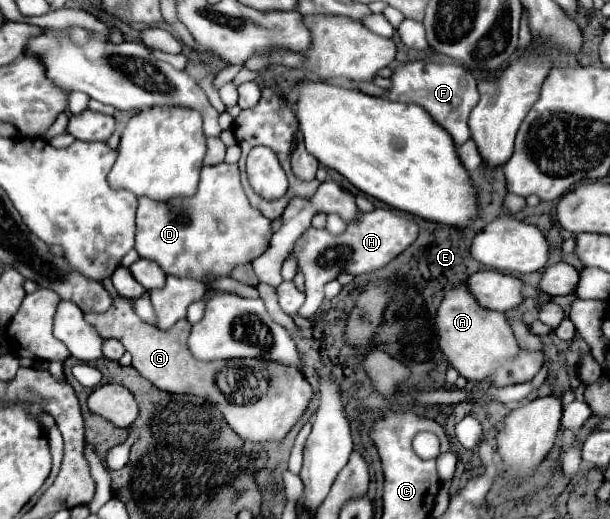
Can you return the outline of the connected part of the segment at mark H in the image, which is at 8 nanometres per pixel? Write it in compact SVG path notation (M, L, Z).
M378 207L372 213L362 213L362 221L348 225L346 233L340 237L330 235L326 229L310 227L296 243L292 253L298 259L298 269L306 277L306 307L298 309L298 317L310 319L316 315L316 309L320 307L322 287L326 285L326 281L336 279L336 275L342 271L360 275L372 269L380 269L388 265L404 249L408 249L416 241L416 237L418 237L418 225L414 225L412 219L396 215L396 211L384 207Z

